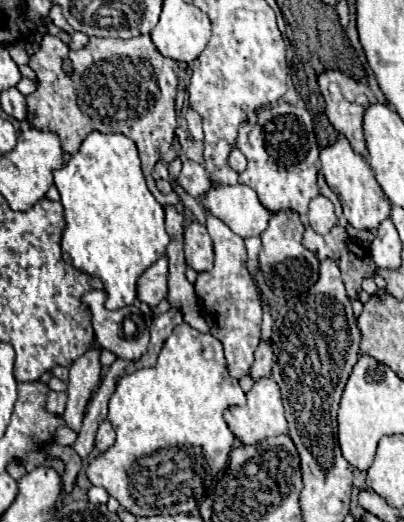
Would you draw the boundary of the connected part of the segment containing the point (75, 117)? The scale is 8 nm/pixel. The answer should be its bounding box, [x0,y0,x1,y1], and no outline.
[26,34,181,204]

